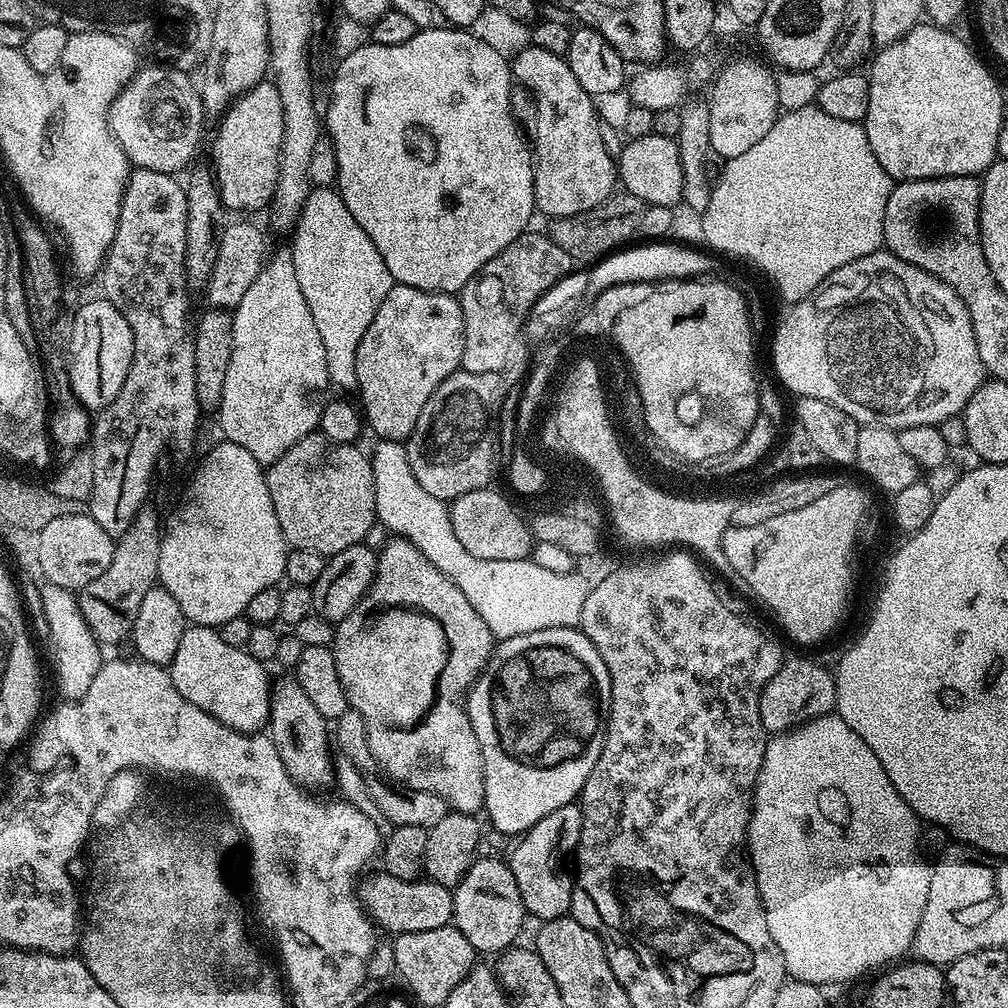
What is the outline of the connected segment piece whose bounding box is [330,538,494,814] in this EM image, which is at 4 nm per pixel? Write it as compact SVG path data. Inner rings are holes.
M403 538L389 539L389 544L379 549L376 557L376 566L382 566L382 572L428 572L428 584L434 578L434 588L450 588L450 594L454 594L454 608L462 610L462 620L456 622L456 628L452 626L452 646L454 652L462 652L464 660L458 664L456 658L456 672L462 676L462 680L432 680L442 670L442 666L448 662L448 648L444 644L442 636L434 636L432 630L430 642L416 644L416 616L412 606L408 602L384 602L382 596L376 594L378 577L368 587L368 593L346 614L346 618L335 625L332 643L330 645L334 654L334 666L338 666L338 678L342 678L342 690L346 690L349 708L362 714L362 720L366 722L366 738L370 746L370 754L376 759L379 771L385 777L391 778L397 785L414 790L426 790L430 794L438 794L448 803L449 809L454 812L466 812L476 814L484 807L484 767L482 766L482 750L478 746L478 738L474 734L474 726L468 717L468 694L472 685L476 683L488 660L492 656L494 637L490 626L482 622L478 610L470 606L466 594L454 586L454 582L418 546ZM422 652L428 652L430 660L430 680L416 680L418 676L418 660L420 660L420 672L422 668Z

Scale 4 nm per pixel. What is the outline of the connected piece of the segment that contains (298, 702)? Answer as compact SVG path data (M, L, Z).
M295 677L277 678L270 689L268 734L293 781L306 790L328 787L335 779L335 765L330 739L330 726L303 693Z

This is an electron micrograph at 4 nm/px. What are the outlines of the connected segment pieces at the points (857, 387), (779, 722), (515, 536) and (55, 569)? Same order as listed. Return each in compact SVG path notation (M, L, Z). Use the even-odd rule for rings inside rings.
M881 250L871 252L830 274L824 279L820 287L815 288L806 298L802 298L797 304L791 305L788 317L776 328L776 337L772 340L772 364L776 367L776 376L792 391L793 397L805 396L806 398L822 398L822 402L830 402L838 406L838 410L846 410L850 418L863 426L877 424L883 428L902 429L910 426L922 426L923 424L940 425L943 420L951 416L959 416L964 407L970 402L974 390L983 384L986 379L984 363L978 354L978 346L974 338L974 326L970 322L970 314L954 294L946 282L934 278L926 270L898 258L893 252Z
M788 660L781 663L780 669L766 682L760 695L760 717L765 733L779 734L790 732L801 722L818 716L829 715L836 707L836 678L820 664L812 660Z
M495 487L479 488L478 490L470 490L470 494L462 494L457 500L451 501L448 513L450 514L450 522L454 530L454 538L458 538L458 542L462 542L462 546L466 546L469 554L474 554L474 558L482 558L490 562L510 562L511 560L527 560L532 555L532 546L534 537L532 529L527 519L516 513L516 508L503 496L500 492L495 492Z
M66 514L65 517L53 519L41 528L34 543L44 580L73 590L85 588L94 582L94 578L106 574L106 566L110 566L110 558L116 549L113 536L106 534L106 530L102 530L90 514Z

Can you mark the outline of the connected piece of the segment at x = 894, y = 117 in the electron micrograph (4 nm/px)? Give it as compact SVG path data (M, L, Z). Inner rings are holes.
M921 22L911 28L905 36L895 40L894 43L883 45L871 61L871 64L873 63L872 72L867 73L868 85L870 86L870 106L866 110L866 118L862 123L866 138L870 142L870 150L874 150L874 158L878 158L882 170L886 170L886 174L890 174L893 181L935 180L937 176L979 177L987 172L989 166L996 163L998 159L996 154L998 129L1002 126L1002 110L1006 107L1004 92L1000 89L999 82L992 77L991 70L972 53L971 46L948 31L952 30L941 26L939 23Z

